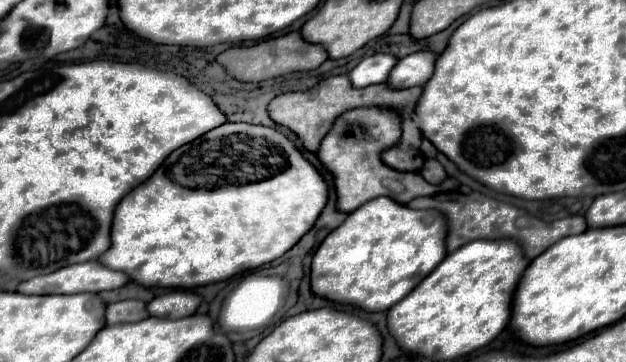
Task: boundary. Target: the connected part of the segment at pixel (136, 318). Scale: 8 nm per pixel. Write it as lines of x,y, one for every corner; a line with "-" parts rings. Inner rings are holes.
120,300
114,304
108,304
106,308
106,324
118,324
118,322
140,322
148,318
146,304
140,300

